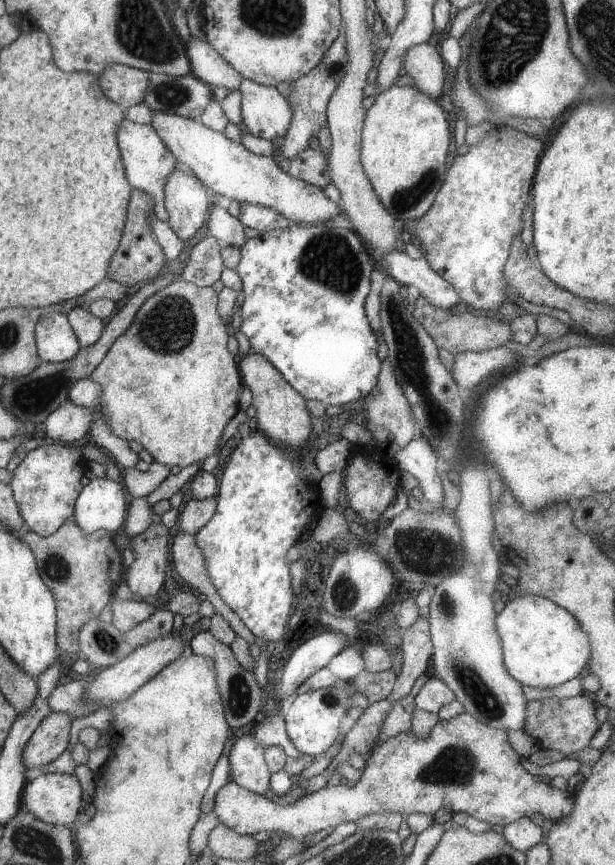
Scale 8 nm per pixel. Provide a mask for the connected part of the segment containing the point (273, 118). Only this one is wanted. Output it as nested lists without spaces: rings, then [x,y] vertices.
[[[246,78],[241,80],[238,89],[241,94],[240,114],[246,132],[251,136],[265,138],[270,142],[277,140],[277,138],[283,138],[289,130],[289,124],[291,124],[291,106],[286,98],[275,87],[260,85]]]

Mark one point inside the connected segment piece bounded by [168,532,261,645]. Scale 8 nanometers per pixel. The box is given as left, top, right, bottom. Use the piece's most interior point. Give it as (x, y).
(188, 562)

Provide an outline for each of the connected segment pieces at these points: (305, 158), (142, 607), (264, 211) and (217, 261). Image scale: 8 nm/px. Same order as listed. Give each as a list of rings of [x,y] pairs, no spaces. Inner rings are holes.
[[[305,148],[289,160],[287,174],[319,188],[330,183],[325,152],[319,148]]]
[[[113,595],[108,603],[112,612],[110,623],[121,633],[127,632],[132,626],[137,626],[156,611],[149,599],[142,602],[121,601]]]
[[[241,202],[238,219],[244,227],[255,229],[259,233],[285,229],[289,224],[289,221],[275,210],[247,202]]]
[[[203,237],[189,250],[187,262],[181,271],[181,279],[195,286],[210,287],[220,278],[223,266],[220,258],[220,244],[213,237]]]

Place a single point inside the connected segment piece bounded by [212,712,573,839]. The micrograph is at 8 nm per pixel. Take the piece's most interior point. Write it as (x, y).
(461, 764)

